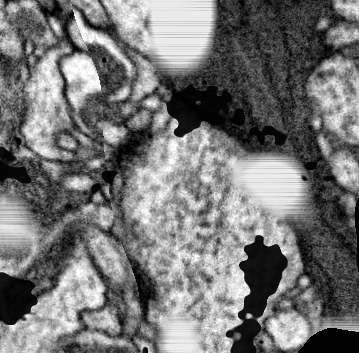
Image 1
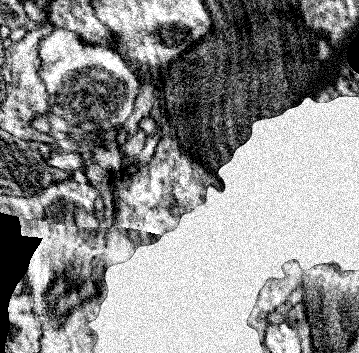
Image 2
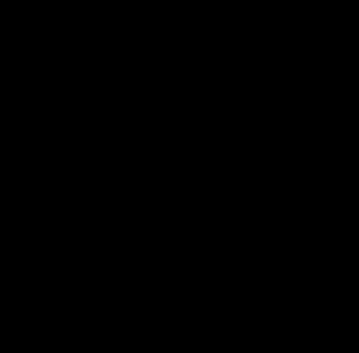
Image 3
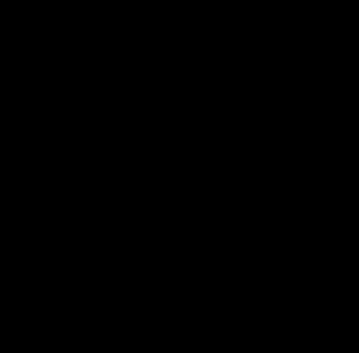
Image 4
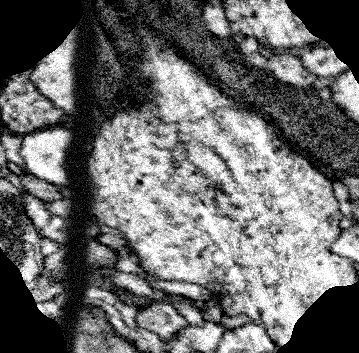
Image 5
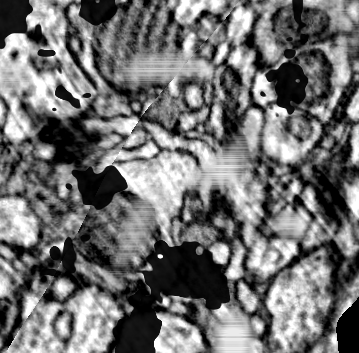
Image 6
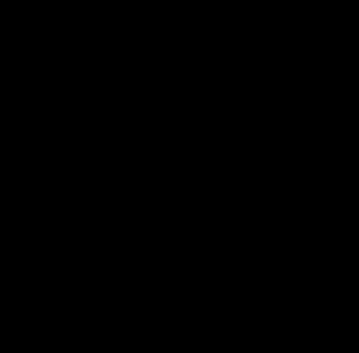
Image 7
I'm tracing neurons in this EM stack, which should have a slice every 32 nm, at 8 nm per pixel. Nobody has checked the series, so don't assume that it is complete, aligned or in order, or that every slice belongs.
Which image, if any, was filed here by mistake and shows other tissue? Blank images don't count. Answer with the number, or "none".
6

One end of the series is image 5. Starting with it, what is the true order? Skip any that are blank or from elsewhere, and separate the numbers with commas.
5, 1, 2

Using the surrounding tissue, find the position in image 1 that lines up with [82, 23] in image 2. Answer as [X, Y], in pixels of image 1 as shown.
[88, 5]

